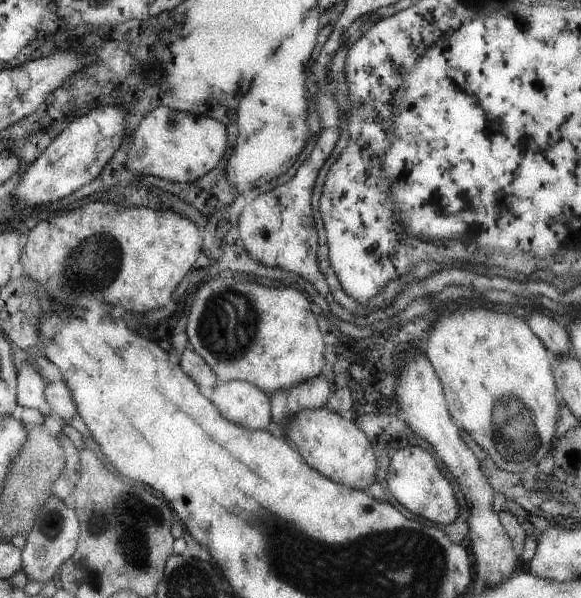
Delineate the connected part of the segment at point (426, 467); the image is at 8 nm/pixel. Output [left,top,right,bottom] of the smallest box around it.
[386,446,458,524]

